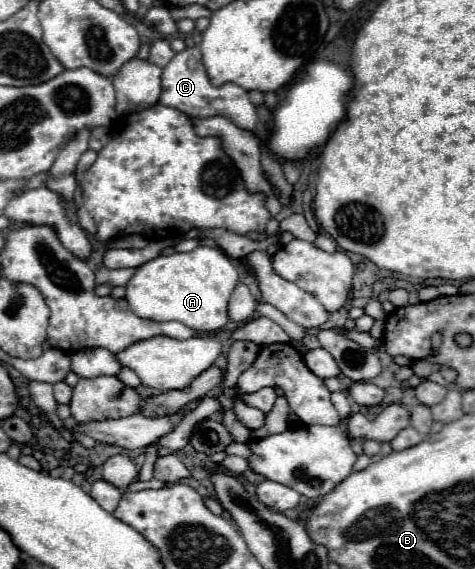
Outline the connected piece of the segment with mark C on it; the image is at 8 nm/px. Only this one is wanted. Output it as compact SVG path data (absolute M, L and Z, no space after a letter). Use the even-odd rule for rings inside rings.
M190 47L190 49L184 49L184 51L174 55L174 59L164 67L162 95L160 95L158 103L174 107L174 109L178 109L178 111L182 111L182 113L186 113L194 119L222 115L222 117L228 117L234 125L254 131L258 119L256 119L256 107L250 103L248 93L234 83L214 87L208 81L208 75L206 75L206 69L204 69L204 63L202 63L200 57L202 55L200 55L198 47Z

